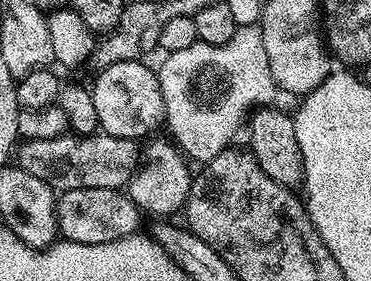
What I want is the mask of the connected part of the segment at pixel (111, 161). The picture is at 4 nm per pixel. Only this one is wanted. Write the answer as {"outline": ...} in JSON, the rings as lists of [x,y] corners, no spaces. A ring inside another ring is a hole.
{"outline":[[[67,134],[60,138],[28,140],[16,152],[17,167],[28,170],[59,193],[77,188],[125,189],[140,167],[139,141],[116,138],[105,134],[77,136]]]}

